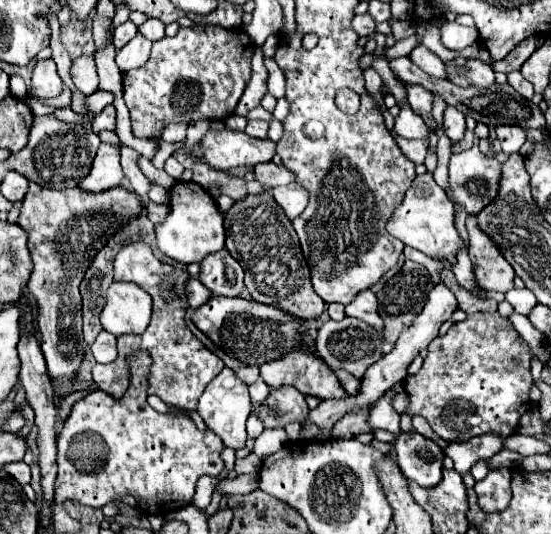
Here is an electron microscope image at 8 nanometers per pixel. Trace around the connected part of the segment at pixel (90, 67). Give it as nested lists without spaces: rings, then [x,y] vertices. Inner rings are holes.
[[[91,55],[91,57],[79,57],[79,59],[73,61],[71,79],[73,79],[75,87],[77,87],[83,95],[91,95],[91,93],[97,91],[99,79],[97,79],[93,55]]]

